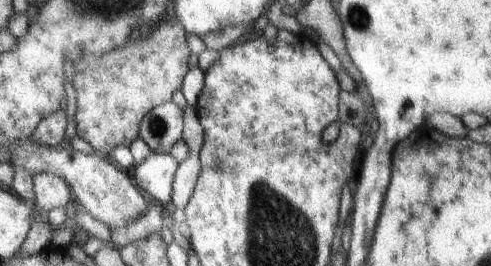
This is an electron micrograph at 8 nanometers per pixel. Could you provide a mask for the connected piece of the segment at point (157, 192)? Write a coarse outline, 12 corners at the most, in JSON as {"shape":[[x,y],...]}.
{"shape":[[152,152],[132,176],[152,200],[170,208],[180,162]]}

